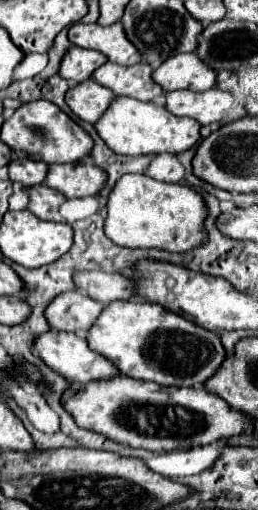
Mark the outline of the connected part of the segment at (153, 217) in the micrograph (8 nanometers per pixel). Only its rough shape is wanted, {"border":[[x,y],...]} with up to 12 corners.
{"border":[[123,175],[105,233],[127,249],[207,243],[207,203],[187,185]]}

